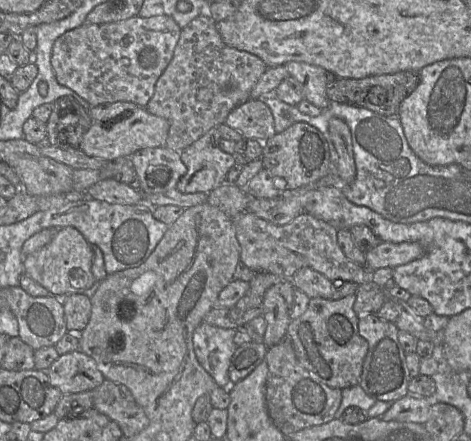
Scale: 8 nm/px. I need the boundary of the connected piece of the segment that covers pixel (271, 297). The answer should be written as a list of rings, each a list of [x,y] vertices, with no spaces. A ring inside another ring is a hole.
[[[278,284],[270,287],[265,292],[260,307],[262,316],[267,323],[263,343],[267,348],[270,348],[286,337],[288,325],[291,321],[289,308],[278,291]]]

